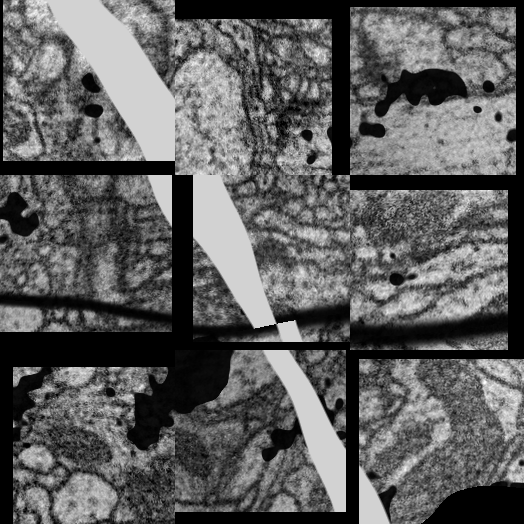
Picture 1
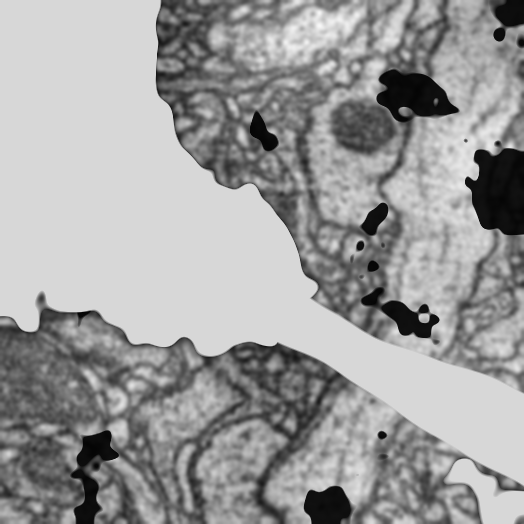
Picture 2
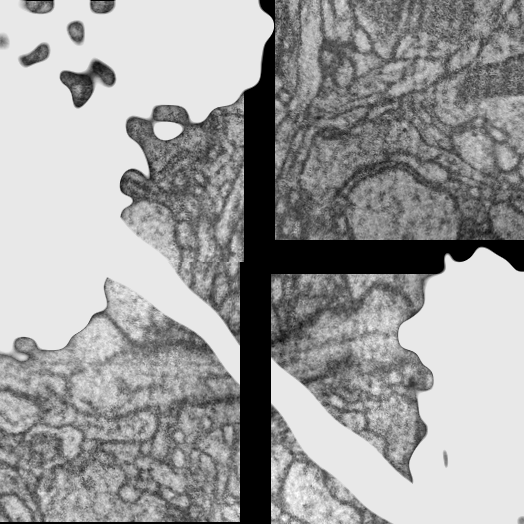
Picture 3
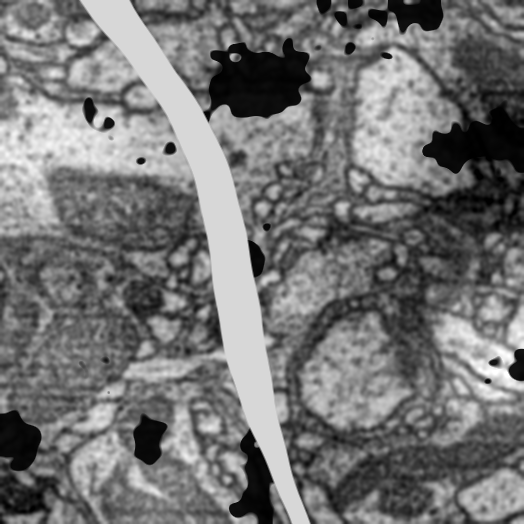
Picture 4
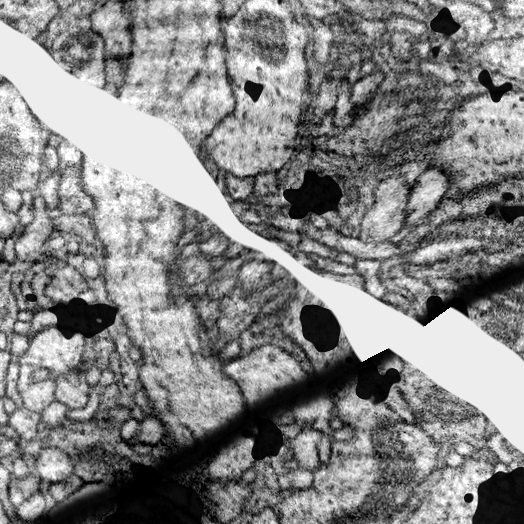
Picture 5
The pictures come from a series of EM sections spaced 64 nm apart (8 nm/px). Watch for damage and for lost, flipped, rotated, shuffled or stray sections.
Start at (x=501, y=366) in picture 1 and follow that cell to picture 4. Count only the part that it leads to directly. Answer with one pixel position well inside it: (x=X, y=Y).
(x=63, y=445)

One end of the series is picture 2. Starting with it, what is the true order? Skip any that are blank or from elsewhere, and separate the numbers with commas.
2, 5, 3, 1, 4

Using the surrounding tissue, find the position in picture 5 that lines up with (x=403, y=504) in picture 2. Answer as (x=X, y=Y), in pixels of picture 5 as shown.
(x=109, y=400)

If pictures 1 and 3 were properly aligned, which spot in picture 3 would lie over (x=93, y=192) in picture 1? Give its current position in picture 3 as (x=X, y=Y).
(x=132, y=381)

